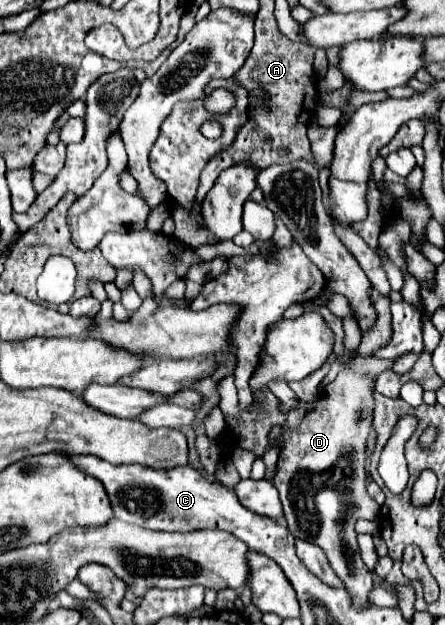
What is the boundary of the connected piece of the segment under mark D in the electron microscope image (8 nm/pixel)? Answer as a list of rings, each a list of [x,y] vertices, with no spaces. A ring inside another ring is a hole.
[[[327,307],[321,309],[329,329],[335,333],[333,355],[345,365],[333,383],[327,385],[325,397],[313,403],[299,403],[295,413],[279,413],[279,401],[267,391],[267,413],[257,413],[255,409],[241,411],[237,407],[237,389],[231,375],[225,375],[217,383],[221,395],[219,409],[235,435],[239,447],[257,453],[259,457],[269,449],[269,431],[273,425],[283,425],[285,435],[281,439],[279,453],[279,473],[273,485],[279,491],[283,503],[283,515],[287,529],[297,539],[313,539],[329,559],[329,565],[337,577],[345,583],[353,607],[365,609],[371,605],[369,591],[373,589],[373,575],[361,559],[361,549],[357,545],[355,523],[357,519],[377,519],[379,505],[367,493],[367,439],[373,431],[373,411],[375,411],[375,375],[355,371],[351,353],[345,351],[345,331],[343,321],[335,317]],[[317,537],[317,539],[315,539]]]

